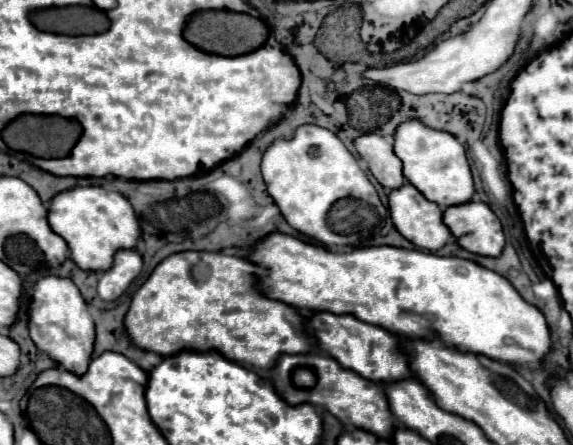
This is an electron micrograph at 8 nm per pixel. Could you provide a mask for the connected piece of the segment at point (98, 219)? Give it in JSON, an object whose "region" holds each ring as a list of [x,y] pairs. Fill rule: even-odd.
{"region":[[[77,186],[77,188],[71,188],[71,190],[59,192],[49,204],[47,220],[49,220],[51,230],[57,232],[67,242],[71,260],[81,270],[95,270],[95,272],[109,270],[109,266],[113,264],[113,254],[119,248],[135,248],[139,232],[141,232],[131,204],[119,192],[107,192],[101,186]]]}

